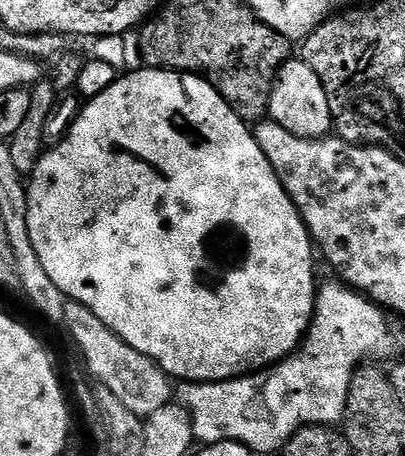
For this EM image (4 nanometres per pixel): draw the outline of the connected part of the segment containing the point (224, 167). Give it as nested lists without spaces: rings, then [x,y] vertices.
[[[146,66],[128,71],[126,74],[128,76],[120,75],[113,82],[113,86],[109,86],[109,90],[97,94],[96,97],[88,99],[83,104],[85,105],[83,113],[76,118],[75,125],[67,132],[67,137],[52,152],[51,149],[44,151],[36,162],[35,171],[30,173],[27,184],[27,221],[29,222],[29,238],[33,242],[33,250],[37,250],[37,258],[41,258],[41,266],[45,266],[49,278],[53,278],[57,290],[61,290],[68,301],[93,310],[93,314],[97,314],[97,318],[101,318],[101,322],[105,322],[105,326],[109,326],[109,330],[113,330],[129,346],[133,346],[133,350],[145,354],[154,364],[158,364],[168,377],[179,382],[212,384],[222,380],[235,380],[239,376],[250,376],[252,372],[270,369],[302,345],[303,338],[307,335],[307,329],[311,326],[311,317],[315,314],[317,283],[315,284],[315,260],[311,257],[311,252],[313,253],[311,234],[304,226],[295,203],[291,201],[289,194],[281,186],[273,166],[269,166],[269,158],[265,158],[265,154],[261,154],[261,146],[257,146],[254,131],[227,105],[225,98],[221,98],[219,91],[208,80],[193,76],[189,72],[172,72],[165,68],[148,68]]]

